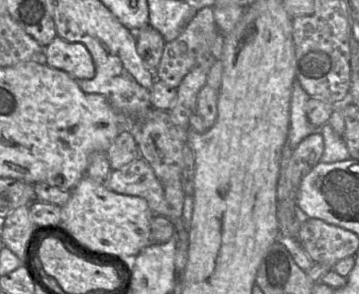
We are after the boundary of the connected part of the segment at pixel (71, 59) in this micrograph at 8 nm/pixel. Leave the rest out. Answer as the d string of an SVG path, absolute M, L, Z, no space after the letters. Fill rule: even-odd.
M56 37L46 47L47 66L62 70L76 79L91 79L95 66L88 49L80 43L69 43Z

